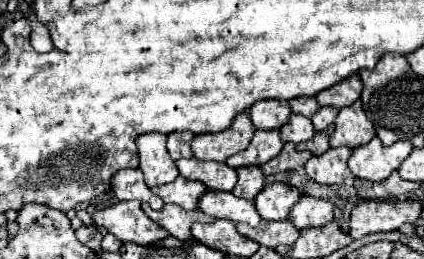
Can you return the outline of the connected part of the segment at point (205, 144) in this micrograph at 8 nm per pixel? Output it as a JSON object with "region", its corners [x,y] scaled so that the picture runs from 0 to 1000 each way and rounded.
{"region":[[[566,436],[533,506],[462,521],[453,537],[453,591],[472,622],[533,622],[590,560],[599,506],[590,444]]]}

